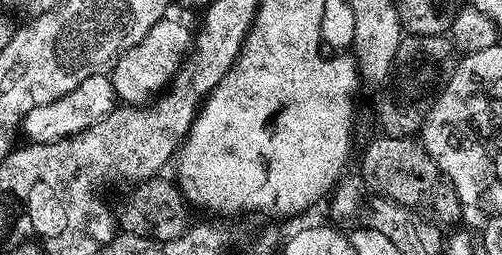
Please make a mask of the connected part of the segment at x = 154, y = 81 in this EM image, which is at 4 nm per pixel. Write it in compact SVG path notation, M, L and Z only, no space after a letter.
M173 16L159 19L155 28L114 64L111 77L118 99L125 104L145 104L156 99L172 83L191 50L191 30Z

